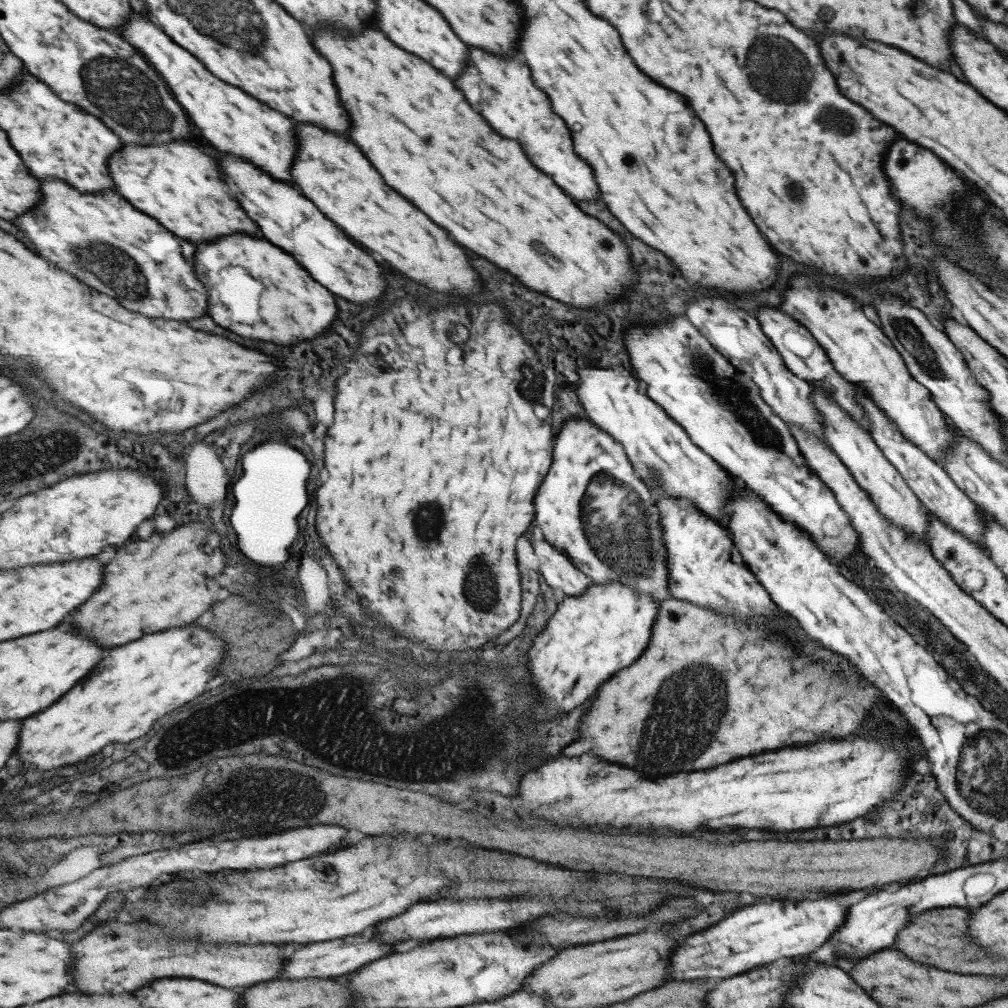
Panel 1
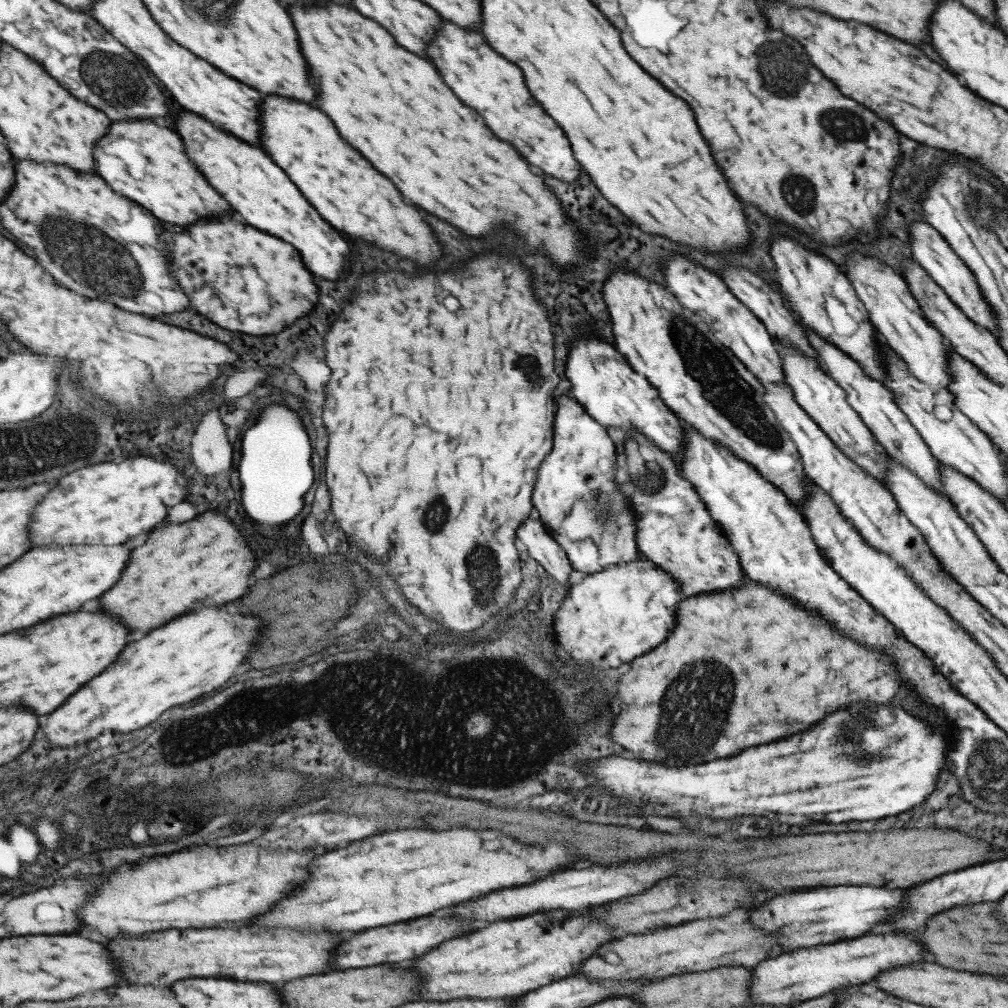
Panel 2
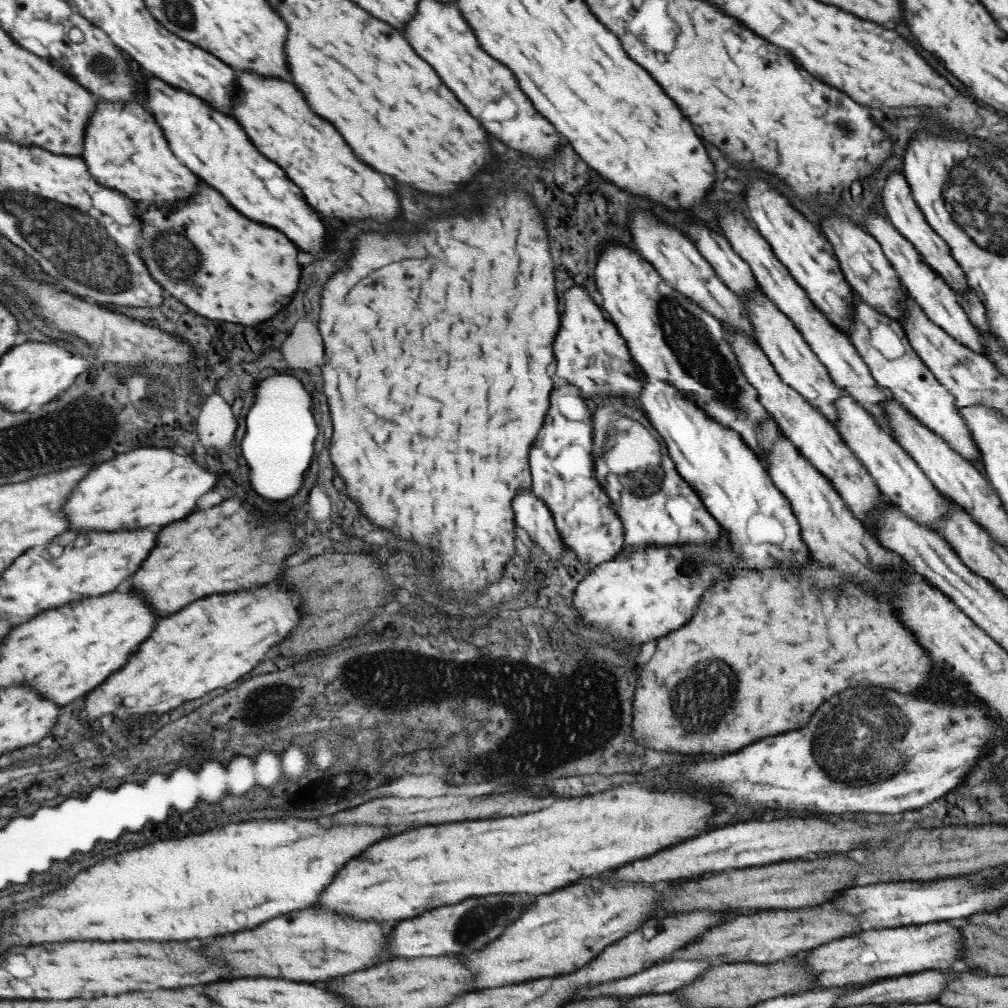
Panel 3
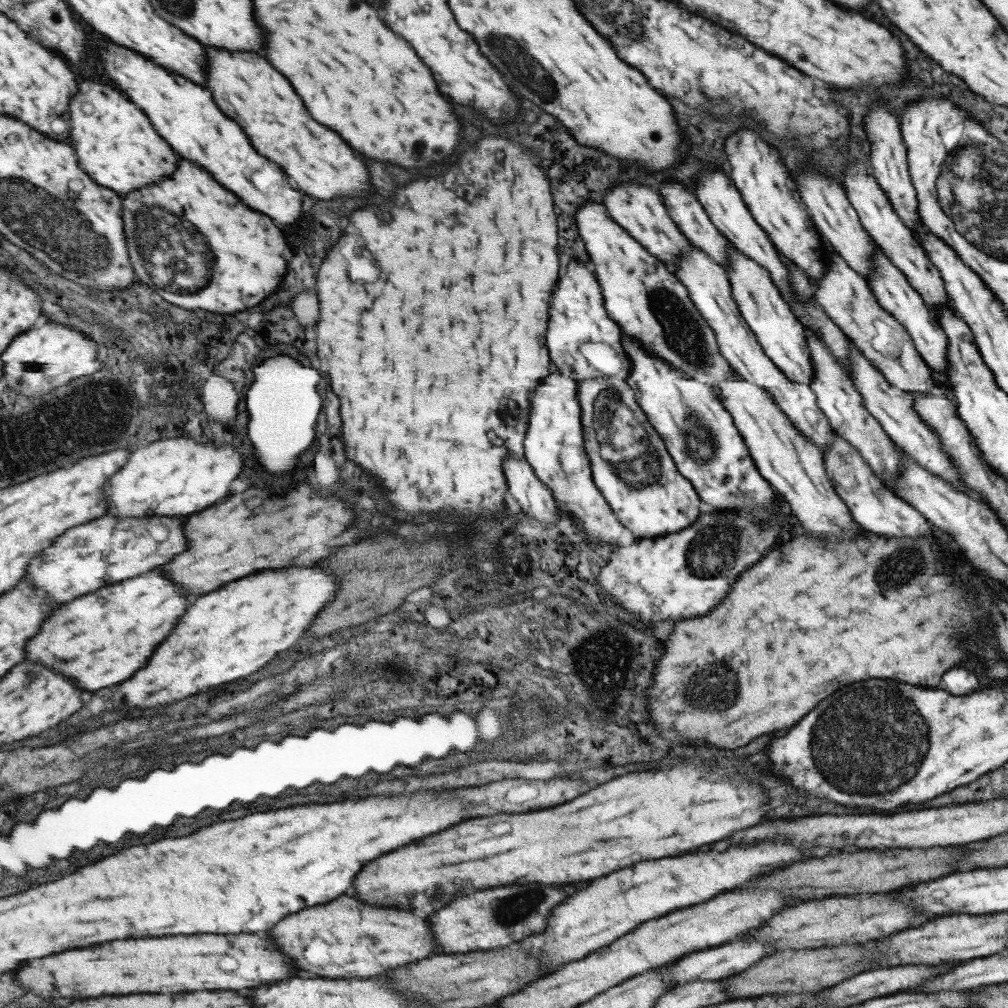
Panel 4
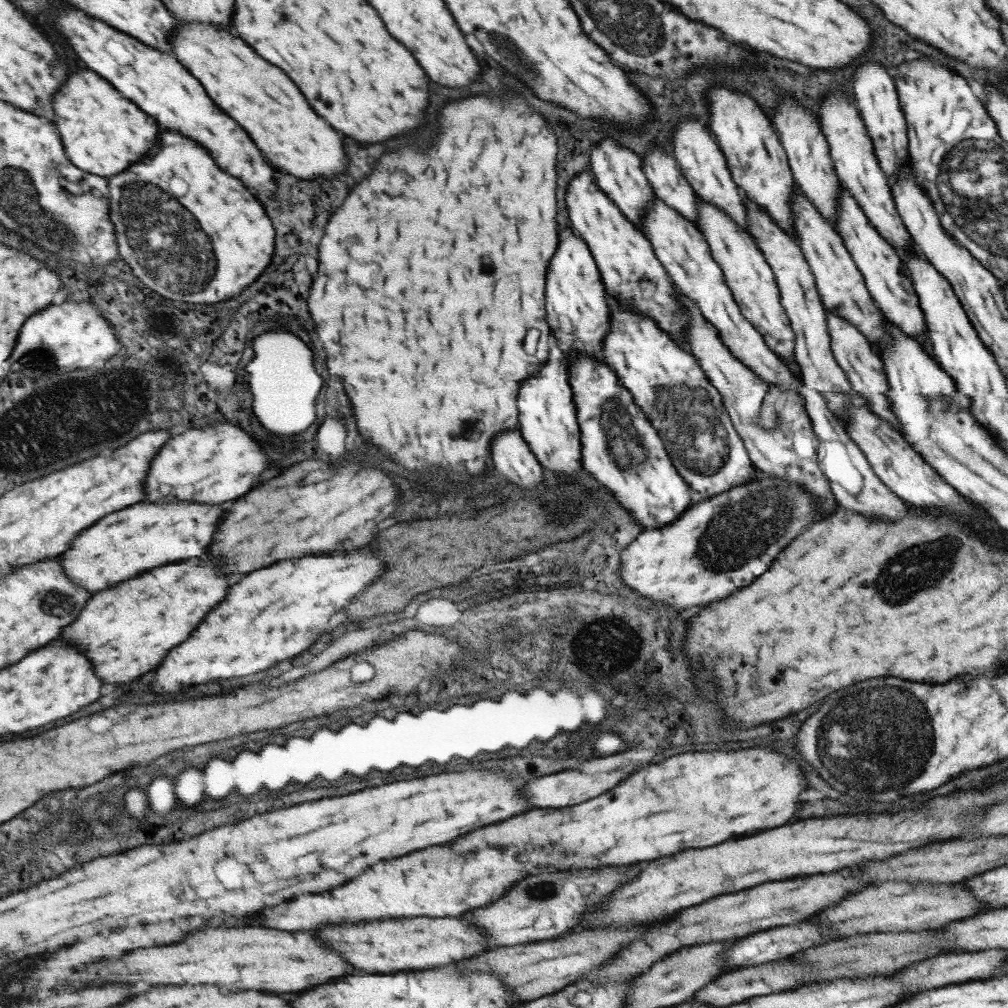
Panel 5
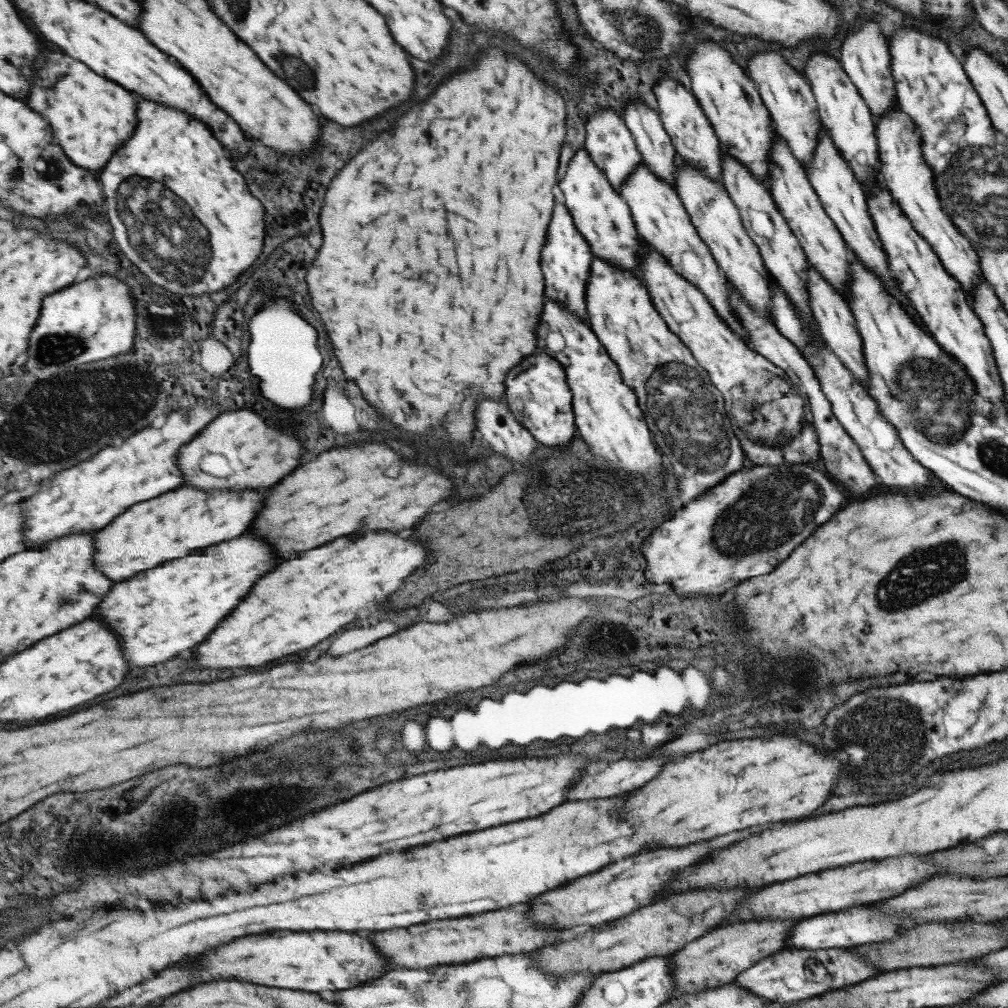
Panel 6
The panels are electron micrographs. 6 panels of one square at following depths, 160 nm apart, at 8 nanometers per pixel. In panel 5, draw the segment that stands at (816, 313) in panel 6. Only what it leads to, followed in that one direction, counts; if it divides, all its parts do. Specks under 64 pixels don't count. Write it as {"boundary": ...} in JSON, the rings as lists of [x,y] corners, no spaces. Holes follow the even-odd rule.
{"boundary":[[[825,308],[827,332],[830,336],[830,349],[835,362],[839,365],[839,368],[843,370],[849,384],[850,390],[861,394],[866,400],[866,405],[870,411],[878,416],[881,420],[888,422],[897,431],[900,430],[900,424],[895,418],[895,415],[891,412],[888,405],[888,398],[884,392],[887,392],[888,384],[887,377],[883,370],[882,360],[872,350],[867,342],[867,339],[857,330],[850,322],[839,318],[834,313],[833,309]]]}

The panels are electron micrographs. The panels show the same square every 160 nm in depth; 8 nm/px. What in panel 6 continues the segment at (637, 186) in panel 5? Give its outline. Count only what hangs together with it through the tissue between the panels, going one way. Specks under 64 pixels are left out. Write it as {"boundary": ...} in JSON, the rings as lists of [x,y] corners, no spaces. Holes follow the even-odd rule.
{"boundary":[[[601,109],[592,115],[585,123],[584,147],[589,158],[594,162],[595,167],[602,171],[603,176],[610,182],[615,192],[618,192],[622,182],[637,168],[640,164],[640,154],[636,149],[633,137],[623,119],[617,112],[611,109]]]}

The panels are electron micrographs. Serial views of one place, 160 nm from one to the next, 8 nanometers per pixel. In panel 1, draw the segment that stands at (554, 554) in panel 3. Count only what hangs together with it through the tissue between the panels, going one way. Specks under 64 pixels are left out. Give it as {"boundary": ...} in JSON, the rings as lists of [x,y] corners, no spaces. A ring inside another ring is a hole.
{"boundary":[[[538,534],[530,538],[529,542],[539,560],[540,565],[537,571],[547,586],[561,590],[567,596],[579,596],[593,584],[569,562],[566,556],[545,543],[545,540],[541,539]]]}

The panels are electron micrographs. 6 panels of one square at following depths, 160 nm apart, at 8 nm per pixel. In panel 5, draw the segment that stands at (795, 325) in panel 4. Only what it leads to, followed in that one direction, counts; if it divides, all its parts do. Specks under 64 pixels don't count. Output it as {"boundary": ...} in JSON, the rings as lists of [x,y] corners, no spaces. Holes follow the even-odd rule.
{"boundary":[[[702,198],[696,199],[698,219],[696,226],[708,244],[712,259],[723,273],[727,288],[737,303],[740,313],[761,335],[769,350],[780,360],[794,359],[794,334],[787,315],[779,302],[779,291],[770,266],[747,231],[739,228],[717,206],[711,206]]]}

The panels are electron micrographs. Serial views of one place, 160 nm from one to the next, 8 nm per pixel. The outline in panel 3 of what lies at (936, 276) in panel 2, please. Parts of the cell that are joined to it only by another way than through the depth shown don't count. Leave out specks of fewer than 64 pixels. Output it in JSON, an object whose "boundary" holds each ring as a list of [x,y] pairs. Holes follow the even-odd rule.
{"boundary":[[[893,173],[887,177],[881,191],[882,205],[886,216],[895,230],[910,242],[919,256],[945,281],[945,284],[961,297],[968,292],[964,272],[950,255],[947,243],[924,221],[915,201],[912,199],[910,188],[902,173]]]}

